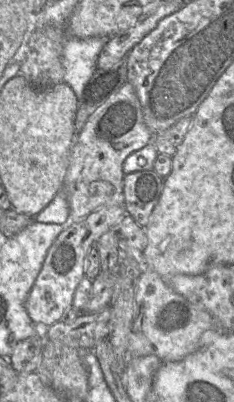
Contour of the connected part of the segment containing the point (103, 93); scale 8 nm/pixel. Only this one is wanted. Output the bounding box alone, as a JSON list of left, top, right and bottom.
[74,56,127,134]

